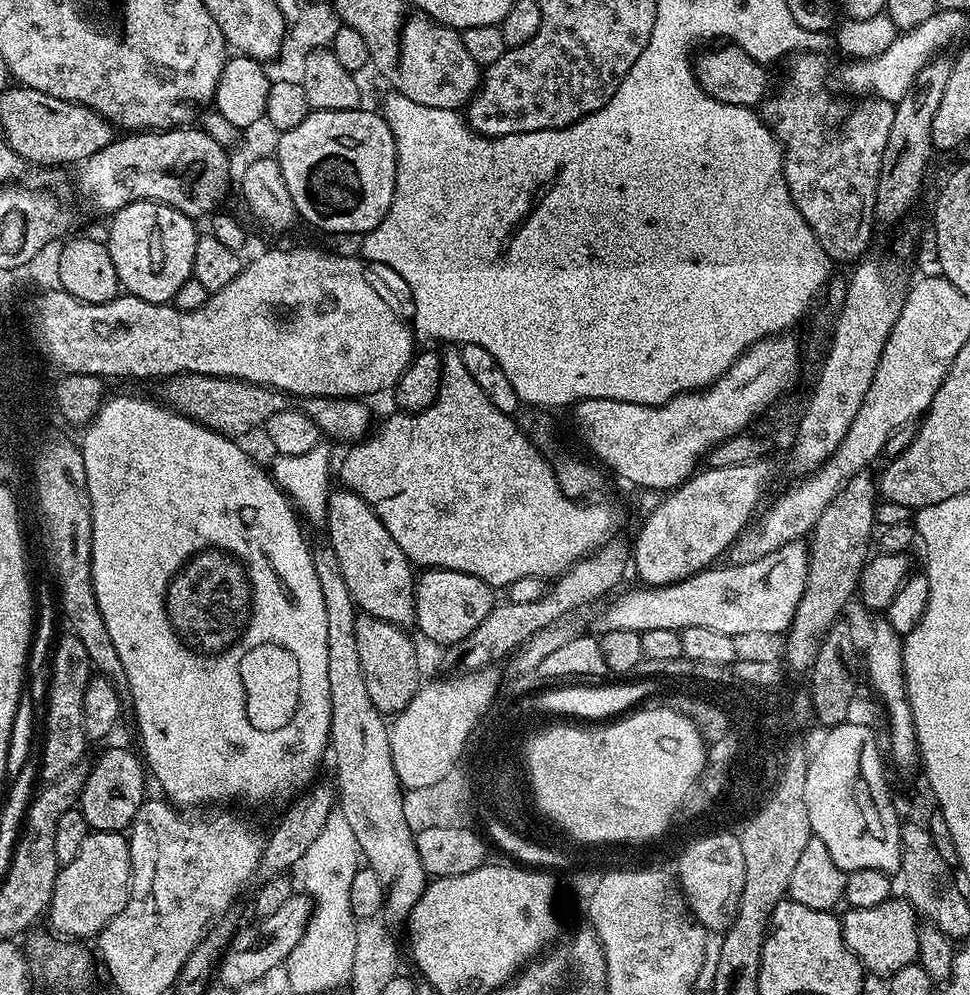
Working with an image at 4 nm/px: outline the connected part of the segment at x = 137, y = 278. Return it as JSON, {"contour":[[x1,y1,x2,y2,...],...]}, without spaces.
{"contour":[[153,200,130,202,130,206,122,206,122,210,111,213,112,225,108,228,106,243,108,253,114,262,114,270,120,279,120,287,129,296,137,296,146,302,155,304,172,304,176,299,182,282,193,279,192,267,196,253,198,231,193,217,182,214,182,210,174,210,165,204]]}

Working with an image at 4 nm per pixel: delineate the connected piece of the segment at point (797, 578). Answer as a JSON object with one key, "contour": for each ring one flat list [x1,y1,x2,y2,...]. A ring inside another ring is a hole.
{"contour":[[794,540,754,562,725,563,724,568,709,566,676,584,639,586,632,592,617,595,613,604,605,603,604,613,596,624,601,633,614,630,680,632,690,626,706,626,727,636,757,632,765,636,784,634,792,624,798,602,802,602,802,590,806,590,809,553,801,541]]}

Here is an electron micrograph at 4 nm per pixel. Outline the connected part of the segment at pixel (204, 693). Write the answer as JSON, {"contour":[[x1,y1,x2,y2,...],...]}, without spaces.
{"contour":[[109,395,101,404,95,416,88,421,83,429,84,441,78,447,82,454,82,462,86,466,86,486,90,490,90,506,92,507,92,581,94,594,98,598,98,610,102,610,102,618,106,621,106,630,110,630,110,638,114,638,114,650,118,650,118,658,122,658,122,670,126,670,126,682,132,695,131,711,136,711,136,728,140,731,140,744,144,747,143,759,147,771,160,783,165,797,177,806,216,806,219,800,249,800,256,804,259,800,272,800,275,796,284,796,287,792,299,793,307,789,317,779,316,767,320,764,324,752,329,751,332,734,332,711,330,710,330,682,326,675,326,602,322,602,322,589,318,587,318,574,314,570,312,548,304,541,304,532,300,529,301,521,298,512,290,503,284,491,277,485,267,471,264,472,239,448,237,441,231,436,223,436,199,424,198,421,176,412,163,403,155,404,144,396,112,396]]}

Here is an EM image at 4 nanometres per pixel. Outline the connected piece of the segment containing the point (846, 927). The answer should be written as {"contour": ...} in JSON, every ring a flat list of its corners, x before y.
{"contour":[[890,898,886,902,878,902,878,906,865,908,848,908,843,913,840,929,848,949,859,958,865,973,883,978,892,977,903,967,917,963,918,930,920,924,915,910,907,899]]}

